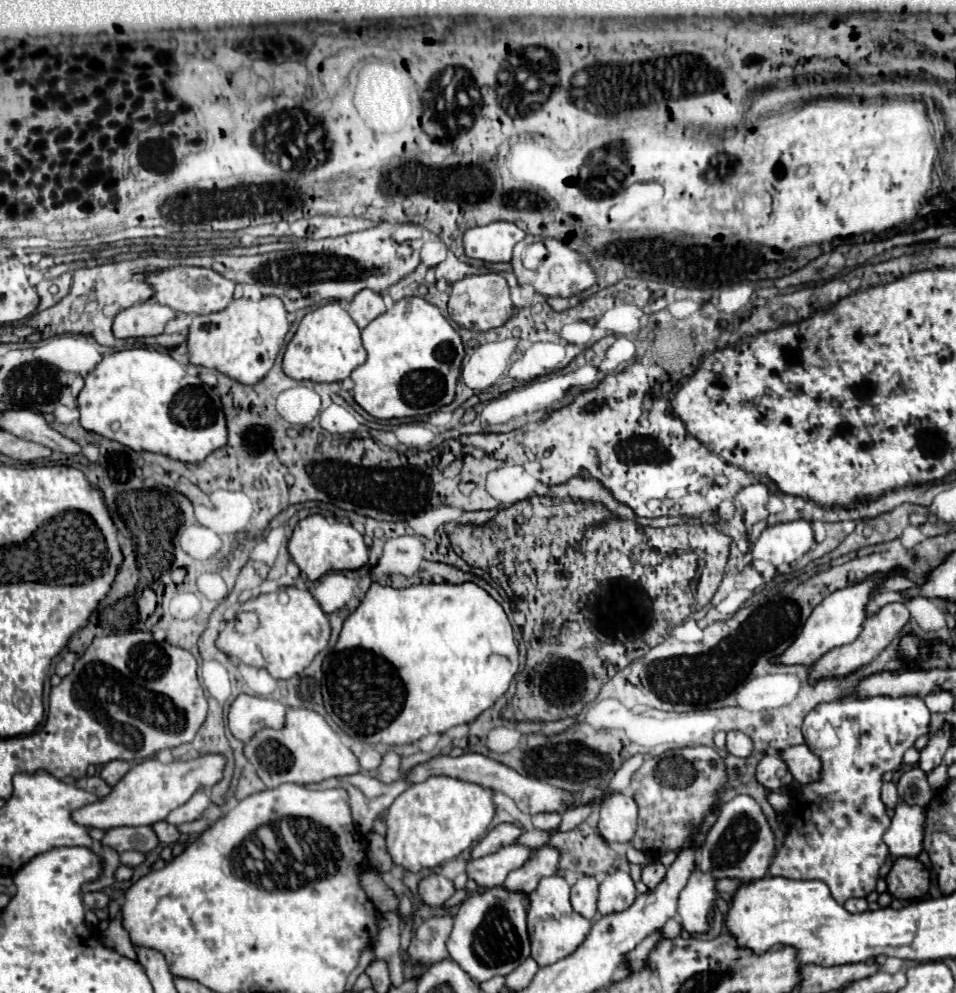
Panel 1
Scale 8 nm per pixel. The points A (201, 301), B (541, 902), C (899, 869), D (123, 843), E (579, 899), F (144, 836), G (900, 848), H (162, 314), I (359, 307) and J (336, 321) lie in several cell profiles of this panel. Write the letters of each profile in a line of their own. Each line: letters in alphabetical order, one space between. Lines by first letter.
A
B
C
D F
E
G
H
I
J

